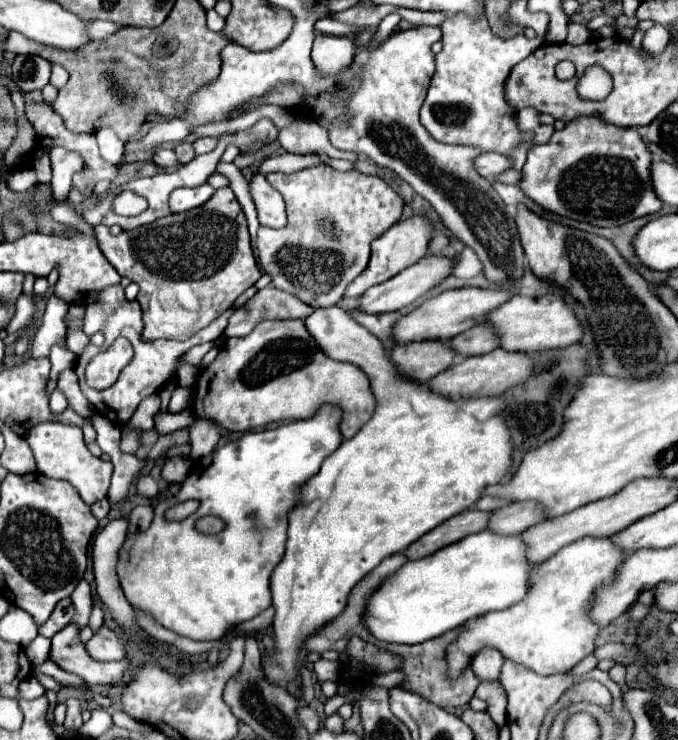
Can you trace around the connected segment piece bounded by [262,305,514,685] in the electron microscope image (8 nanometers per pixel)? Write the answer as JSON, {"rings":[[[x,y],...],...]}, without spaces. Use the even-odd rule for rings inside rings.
{"rings":[[[334,305],[334,307],[326,307],[326,309],[316,309],[308,319],[306,319],[306,327],[310,331],[310,335],[318,341],[318,345],[322,347],[322,351],[326,351],[326,355],[330,355],[332,359],[336,361],[348,361],[348,363],[354,363],[358,367],[362,367],[362,371],[370,377],[370,383],[372,383],[372,391],[376,395],[376,389],[378,389],[378,397],[376,397],[376,411],[374,411],[374,417],[348,441],[342,441],[342,445],[324,459],[322,463],[322,469],[318,471],[318,475],[314,475],[304,487],[302,487],[302,505],[296,505],[294,511],[290,511],[290,527],[288,527],[288,541],[286,541],[286,553],[282,557],[282,561],[278,563],[278,567],[274,569],[272,573],[272,599],[274,599],[274,609],[276,609],[276,615],[274,615],[274,623],[276,623],[276,631],[274,631],[274,651],[268,653],[266,651],[266,657],[262,661],[262,673],[266,677],[266,681],[270,683],[290,683],[296,679],[298,675],[298,655],[304,647],[304,641],[314,635],[314,631],[320,631],[326,623],[330,623],[330,619],[336,619],[344,609],[346,609],[346,603],[348,603],[348,595],[350,591],[354,589],[354,585],[364,577],[368,575],[374,567],[380,565],[382,559],[394,555],[394,553],[400,553],[404,551],[406,547],[410,547],[410,543],[414,543],[416,539],[420,539],[424,533],[432,531],[434,527],[438,527],[440,523],[444,523],[446,519],[470,509],[482,495],[482,491],[488,487],[488,485],[496,485],[502,481],[502,477],[508,473],[508,469],[512,467],[512,451],[514,451],[514,443],[510,439],[510,429],[506,425],[506,419],[504,419],[504,409],[506,409],[506,401],[502,397],[478,397],[478,399],[450,399],[446,395],[440,395],[436,391],[432,391],[430,387],[426,387],[424,383],[418,383],[418,381],[412,381],[408,377],[404,377],[404,373],[400,373],[400,369],[392,363],[392,359],[386,355],[386,349],[382,345],[382,341],[372,335],[370,331],[366,331],[366,327],[362,327],[360,323],[356,323],[352,319],[352,315],[348,311],[344,311],[342,307]]]}

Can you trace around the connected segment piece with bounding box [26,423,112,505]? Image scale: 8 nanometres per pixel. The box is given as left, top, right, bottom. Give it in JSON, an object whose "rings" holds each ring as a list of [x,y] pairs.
{"rings":[[[42,423],[42,425],[32,427],[26,433],[26,441],[28,441],[30,449],[34,451],[38,473],[52,477],[52,479],[70,481],[78,489],[84,503],[88,503],[88,505],[94,505],[96,501],[100,501],[108,495],[112,463],[90,455],[80,427],[62,425],[62,423]]]}

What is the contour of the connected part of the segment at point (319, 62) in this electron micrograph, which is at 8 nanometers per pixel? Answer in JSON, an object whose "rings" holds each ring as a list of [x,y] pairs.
{"rings":[[[316,35],[312,47],[312,61],[322,75],[336,75],[352,63],[354,43],[348,37]]]}

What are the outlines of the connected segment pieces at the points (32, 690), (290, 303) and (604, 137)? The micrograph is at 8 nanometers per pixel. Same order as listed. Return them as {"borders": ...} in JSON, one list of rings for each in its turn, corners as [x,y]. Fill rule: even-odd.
{"borders":[[[[36,677],[26,679],[26,681],[20,683],[20,697],[22,699],[36,699],[40,695],[44,695],[44,687],[36,681]]],[[[266,287],[266,289],[260,289],[244,307],[240,307],[232,313],[224,333],[226,333],[226,337],[244,337],[264,319],[298,319],[298,317],[304,319],[306,315],[310,315],[310,311],[314,311],[314,309],[310,309],[306,303],[302,303],[294,295],[280,291],[276,287]]],[[[578,117],[570,121],[562,131],[554,131],[548,143],[530,147],[526,165],[522,169],[520,187],[530,199],[534,199],[538,205],[552,213],[576,221],[586,221],[598,227],[616,227],[624,225],[630,219],[660,211],[662,201],[658,201],[658,197],[654,195],[650,183],[650,165],[652,153],[648,151],[636,129],[616,127],[602,117]]]]}

